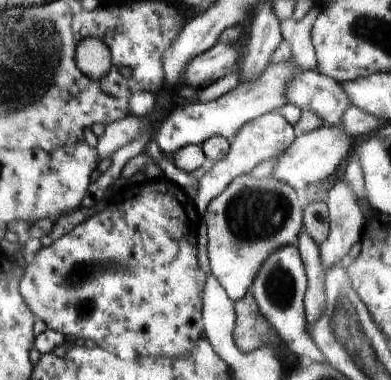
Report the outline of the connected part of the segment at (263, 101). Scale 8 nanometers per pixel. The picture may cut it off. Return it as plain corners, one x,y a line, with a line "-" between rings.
293,61
270,65
266,71
253,82
240,82
239,86
220,96
214,101
198,101
194,104
176,104
167,118
160,122
160,126
153,132
152,138
158,143
163,154
173,156
180,148
187,145
200,145
212,136
230,138
237,134
241,127
264,114
277,113
288,102
285,100
285,84
291,81
294,71
300,71

